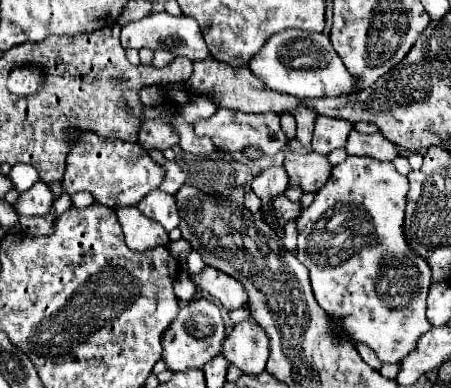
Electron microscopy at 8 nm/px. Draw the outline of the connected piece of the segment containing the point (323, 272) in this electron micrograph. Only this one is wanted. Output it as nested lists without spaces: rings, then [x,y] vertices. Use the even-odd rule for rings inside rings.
[[[347,156],[345,162],[331,170],[325,186],[317,190],[313,204],[297,218],[297,258],[311,274],[311,286],[319,306],[329,316],[341,316],[351,338],[367,344],[387,364],[401,362],[407,354],[411,354],[411,350],[415,350],[417,340],[431,330],[431,324],[425,318],[425,298],[431,286],[431,270],[403,238],[407,190],[407,176],[399,174],[391,162],[381,162],[371,156]]]

